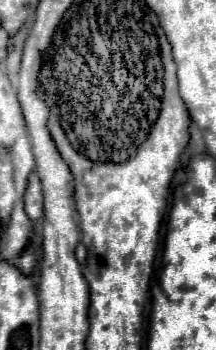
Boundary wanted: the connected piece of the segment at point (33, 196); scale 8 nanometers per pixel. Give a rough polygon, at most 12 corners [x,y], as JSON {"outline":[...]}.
{"outline":[[35,173],[25,191],[25,211],[33,221],[43,217],[41,181]]}

